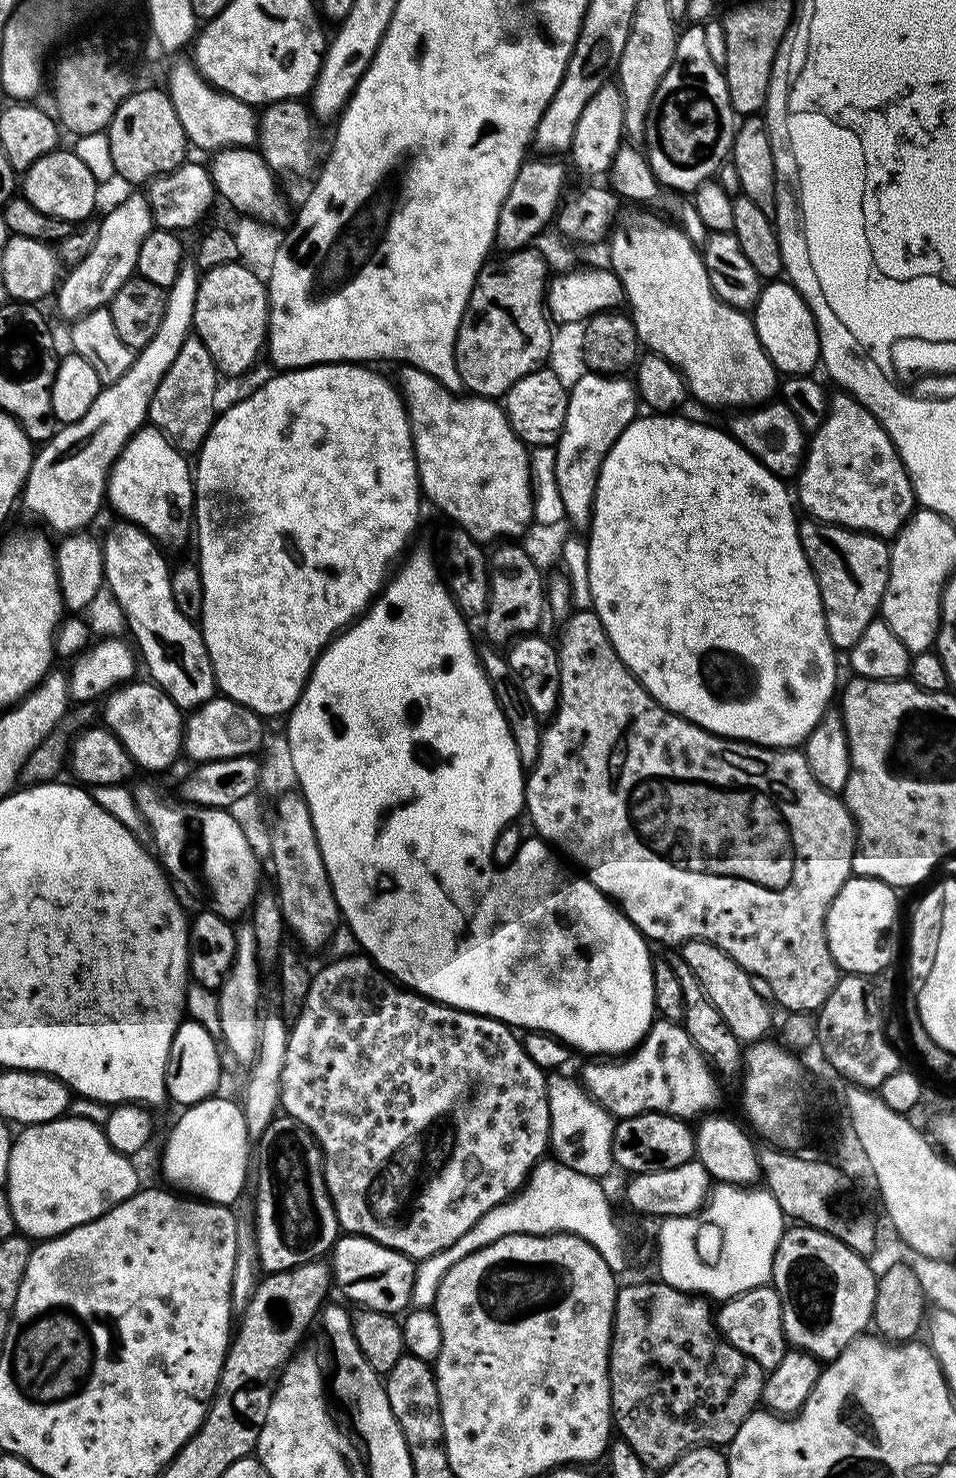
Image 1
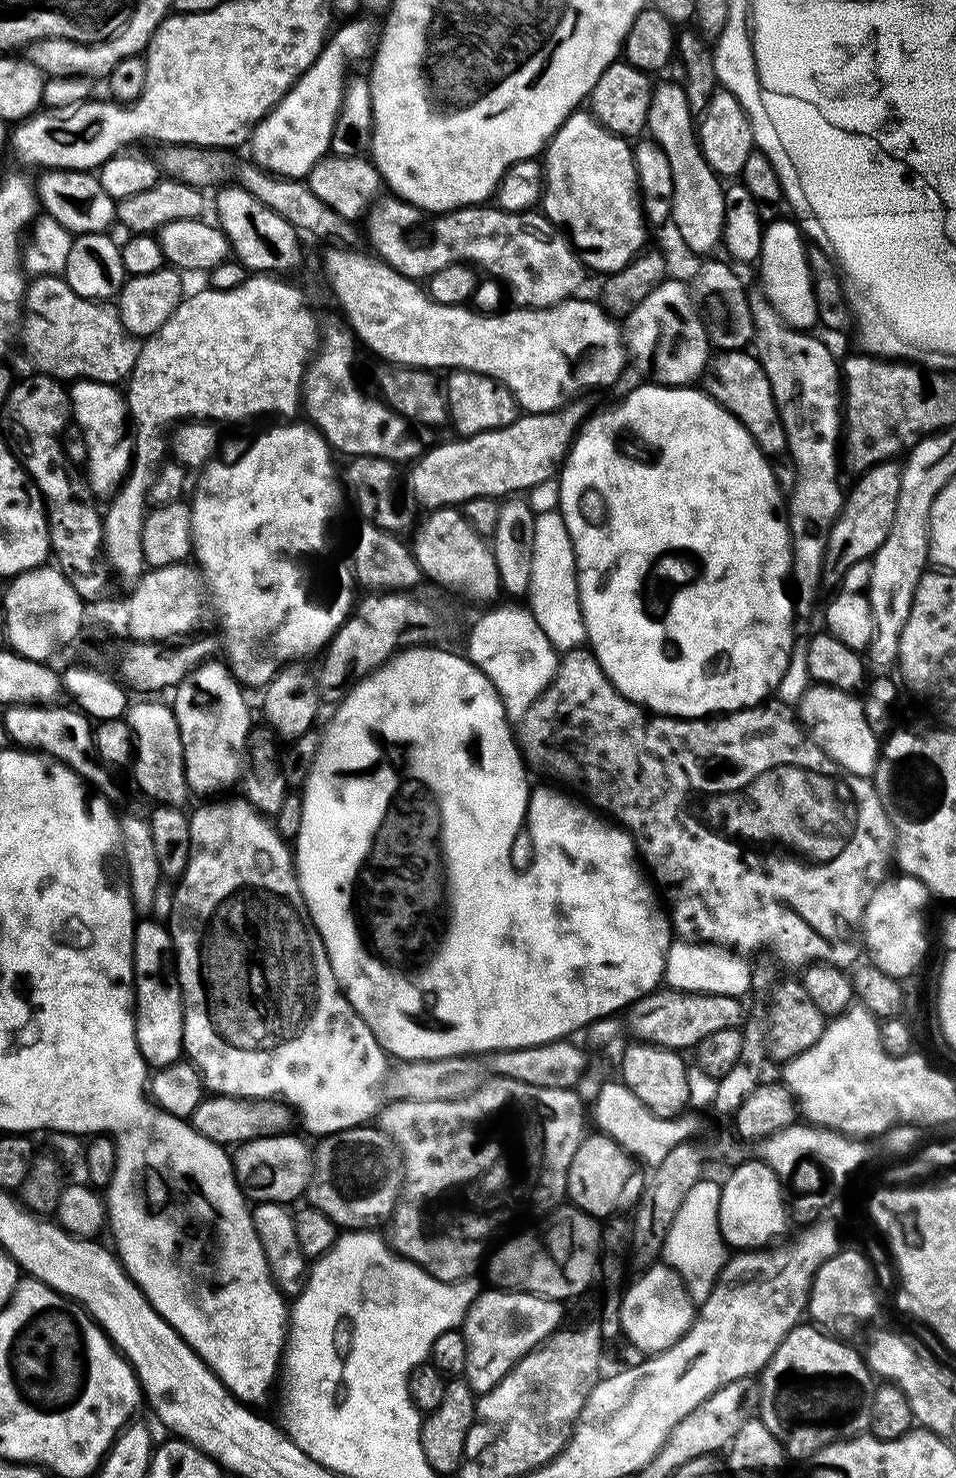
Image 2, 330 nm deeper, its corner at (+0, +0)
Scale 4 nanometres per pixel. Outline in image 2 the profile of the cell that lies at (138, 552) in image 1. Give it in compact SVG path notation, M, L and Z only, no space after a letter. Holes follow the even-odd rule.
M77 380L71 385L70 399L71 419L78 427L84 428L82 439L88 447L86 483L92 489L93 496L111 498L124 483L134 455L133 441L124 440L124 424L126 428L130 420L125 397L119 387L111 384L100 384L96 380Z

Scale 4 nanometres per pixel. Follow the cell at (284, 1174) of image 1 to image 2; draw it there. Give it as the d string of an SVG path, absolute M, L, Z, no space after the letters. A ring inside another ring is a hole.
M378 1126L347 1128L315 1141L306 1200L344 1230L368 1230L393 1215L404 1186L404 1154Z

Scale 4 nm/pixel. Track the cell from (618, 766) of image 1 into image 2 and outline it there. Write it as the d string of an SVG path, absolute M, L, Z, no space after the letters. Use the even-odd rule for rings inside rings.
M577 646L567 649L559 657L556 676L519 721L518 744L522 749L523 759L531 767L533 764L534 767L565 780L569 789L577 788L581 792L581 797L589 796L584 798L593 805L596 803L595 807L601 813L609 812L604 814L611 817L635 840L646 868L648 863L647 871L651 879L662 889L663 899L670 909L670 927L681 941L715 944L740 954L765 948L768 951L765 953L771 954L777 965L784 967L785 964L788 968L798 970L809 962L827 962L835 968L848 970L861 959L860 952L862 956L862 925L868 900L884 883L889 875L888 864L890 868L894 860L892 823L888 821L886 810L878 798L875 783L871 779L848 772L838 762L830 759L817 746L793 709L791 712L784 704L772 703L756 704L752 708L740 708L736 712L716 714L711 718L662 716L626 699L609 682L608 675L600 669L600 663L591 651L587 647ZM796 916L808 928L796 928Z

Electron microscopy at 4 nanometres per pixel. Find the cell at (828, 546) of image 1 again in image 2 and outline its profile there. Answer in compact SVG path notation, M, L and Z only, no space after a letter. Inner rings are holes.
M885 462L859 473L857 480L860 481L853 486L852 492L850 488L847 493L844 507L840 509L840 516L828 535L824 551L824 580L827 583L832 583L832 586L839 585L849 568L863 565L885 542L891 523L894 522L900 469L899 463Z

